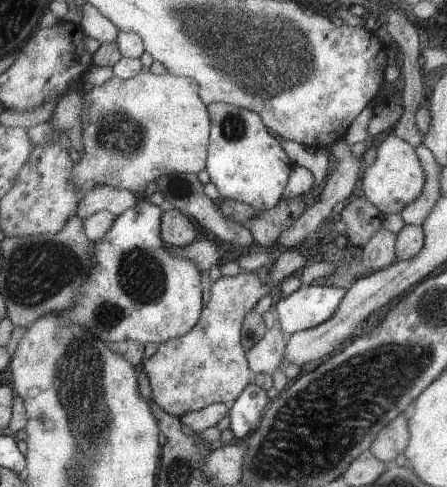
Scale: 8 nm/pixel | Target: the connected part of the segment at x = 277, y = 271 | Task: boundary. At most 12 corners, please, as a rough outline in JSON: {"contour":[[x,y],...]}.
{"contour":[[308,259],[212,283],[199,323],[141,365],[179,419],[237,402],[254,378],[244,319]]}

